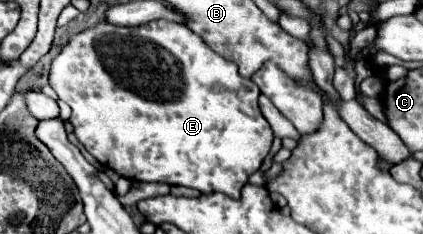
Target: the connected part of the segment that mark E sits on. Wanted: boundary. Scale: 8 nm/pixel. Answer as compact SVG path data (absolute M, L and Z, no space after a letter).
M160 19L160 21L152 21L148 25L140 25L140 27L116 27L116 25L110 25L110 23L102 21L96 27L74 35L62 47L62 51L56 55L56 59L52 61L50 85L58 93L58 97L72 107L70 123L74 125L74 135L86 147L86 151L90 155L94 155L102 165L108 163L108 169L114 169L118 175L122 175L122 177L126 177L130 181L184 185L184 187L198 189L200 193L220 191L220 193L226 193L232 199L238 199L240 189L248 183L248 177L254 171L260 169L264 157L268 155L268 151L272 147L274 133L272 133L272 129L268 127L268 121L264 119L264 115L260 115L260 109L258 109L260 89L250 79L244 79L238 73L236 63L216 55L194 31L190 31L186 25L176 23L176 21Z

